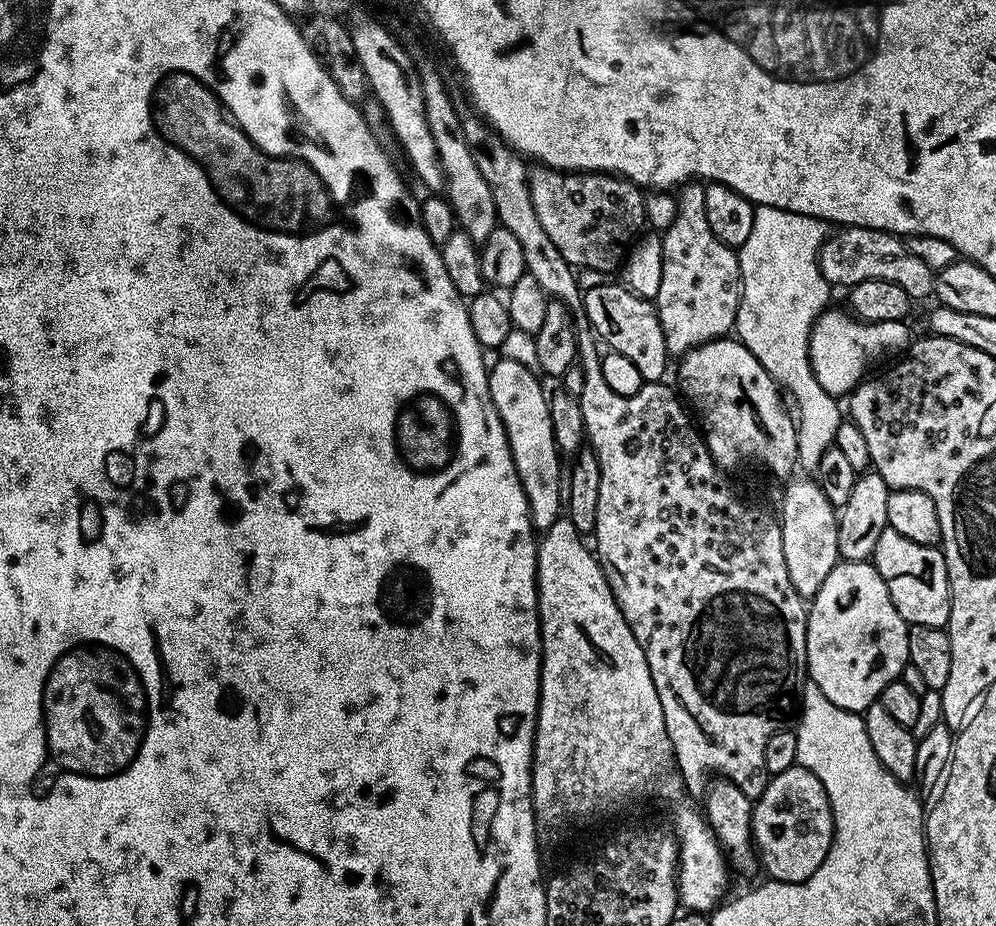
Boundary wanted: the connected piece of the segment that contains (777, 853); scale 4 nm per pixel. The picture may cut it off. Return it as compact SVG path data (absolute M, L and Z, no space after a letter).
M799 766L775 773L769 779L766 790L755 797L752 805L752 839L759 863L769 872L773 881L781 884L797 884L826 858L832 845L834 818L830 810L830 798L814 778L810 770Z

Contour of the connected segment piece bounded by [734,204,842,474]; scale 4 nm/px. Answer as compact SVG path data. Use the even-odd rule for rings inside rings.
M761 204L756 208L756 213L754 214L754 226L750 226L750 238L746 238L744 245L738 249L738 255L740 258L740 305L738 306L734 332L740 343L746 345L750 350L750 354L754 354L754 358L758 358L760 365L767 370L769 376L776 381L777 385L779 385L787 395L789 392L789 394L796 399L796 412L794 411L794 423L797 427L796 459L799 467L801 469L804 467L805 470L808 471L805 473L808 474L815 473L818 462L822 462L822 454L826 454L826 450L835 445L836 431L838 430L840 423L842 423L840 408L836 405L839 404L837 397L831 396L826 390L822 390L822 386L818 382L814 370L812 369L810 354L808 353L808 343L812 337L812 328L816 325L816 320L820 317L820 313L829 307L828 292L830 292L830 286L826 282L826 278L820 269L820 248L824 244L824 241L828 239L829 235L829 225L823 220L819 220L813 216L807 216L806 214L794 214L790 210L782 210L781 208Z

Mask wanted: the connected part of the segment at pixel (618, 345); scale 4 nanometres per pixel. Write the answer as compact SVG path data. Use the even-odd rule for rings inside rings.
M609 282L606 286L594 286L594 290L582 293L584 313L588 316L588 325L601 341L608 343L613 352L630 358L638 366L645 382L660 382L665 379L664 371L668 368L670 353L662 330L662 322L656 313L655 303L644 300L625 288L623 283Z

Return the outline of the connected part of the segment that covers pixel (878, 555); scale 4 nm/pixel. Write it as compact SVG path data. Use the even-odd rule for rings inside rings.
M888 527L882 530L878 546L874 546L871 563L876 565L878 574L882 574L882 582L886 582L886 590L890 590L890 598L898 614L909 626L917 624L944 628L947 625L952 597L948 591L948 567L939 547L910 542L910 538Z

